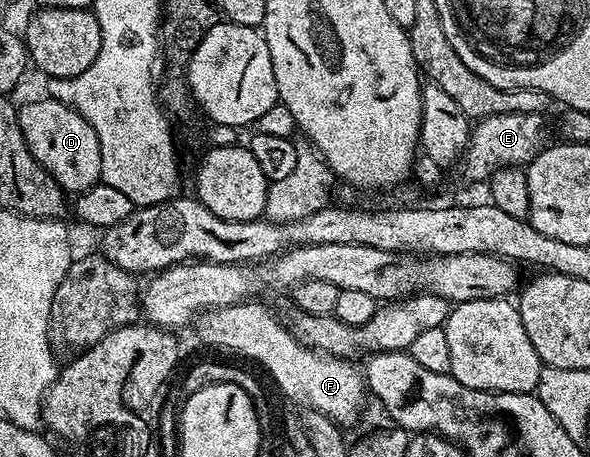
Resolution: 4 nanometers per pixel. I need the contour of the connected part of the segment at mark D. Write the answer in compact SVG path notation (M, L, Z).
M43 100L28 101L19 106L18 123L22 127L22 135L34 159L59 183L61 189L72 195L84 193L100 181L102 151L98 147L98 135L94 135L94 127L90 127L90 123L86 123L86 119L82 119L82 115L75 113L69 105Z

